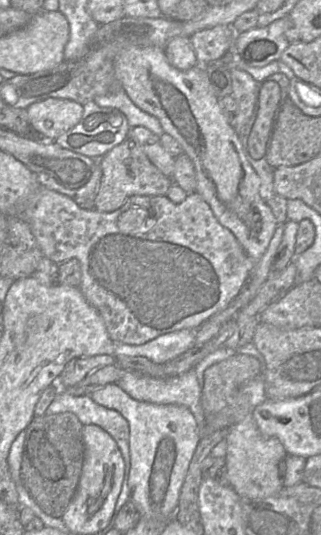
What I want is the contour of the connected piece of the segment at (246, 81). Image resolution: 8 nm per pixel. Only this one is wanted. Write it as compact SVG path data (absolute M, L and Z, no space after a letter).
M232 68L230 71L232 77L231 96L234 97L238 106L238 114L234 120L233 128L238 133L249 122L253 114L259 97L260 83L239 68Z

